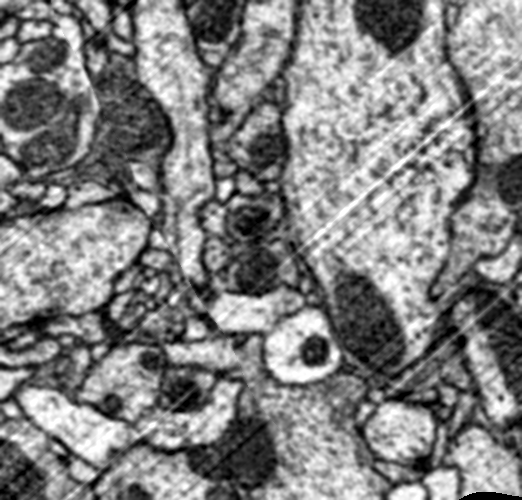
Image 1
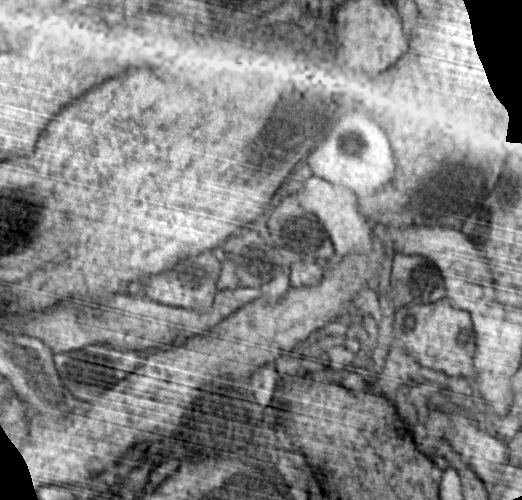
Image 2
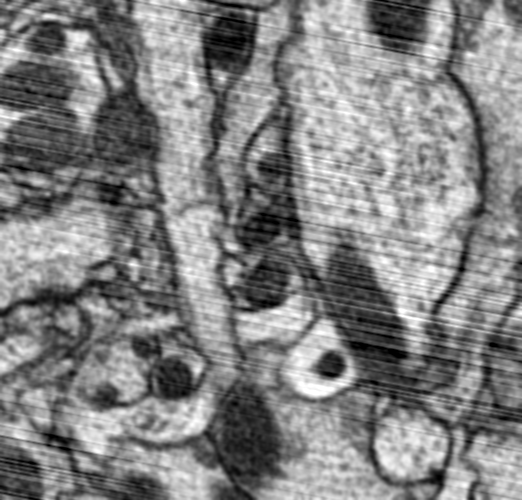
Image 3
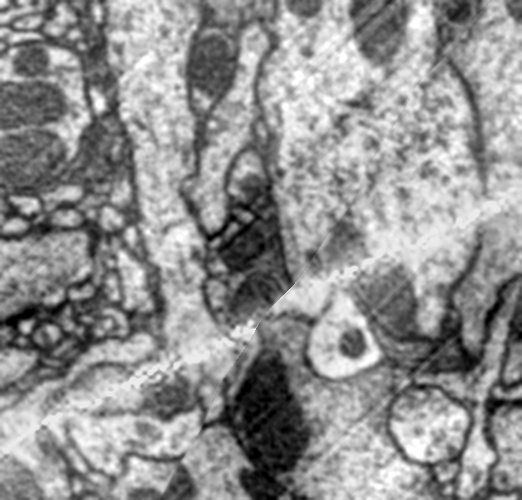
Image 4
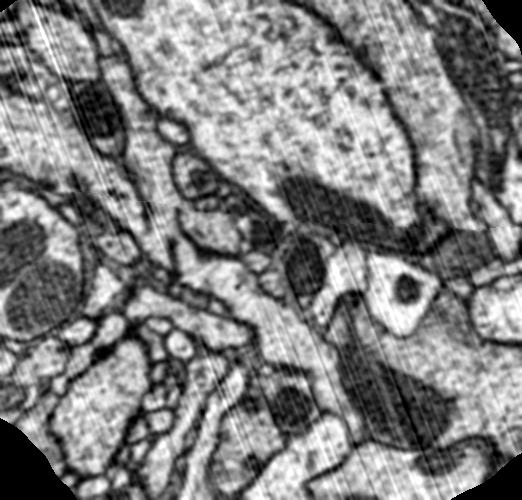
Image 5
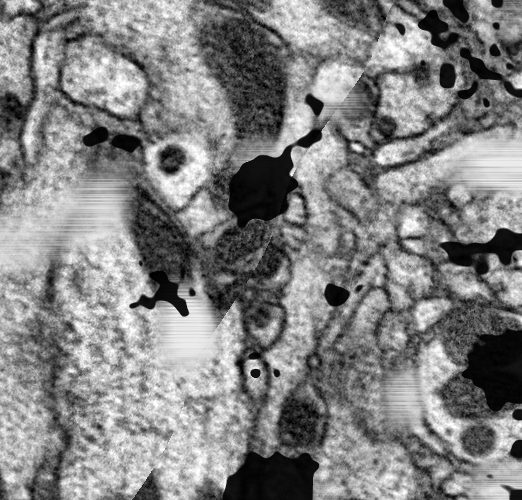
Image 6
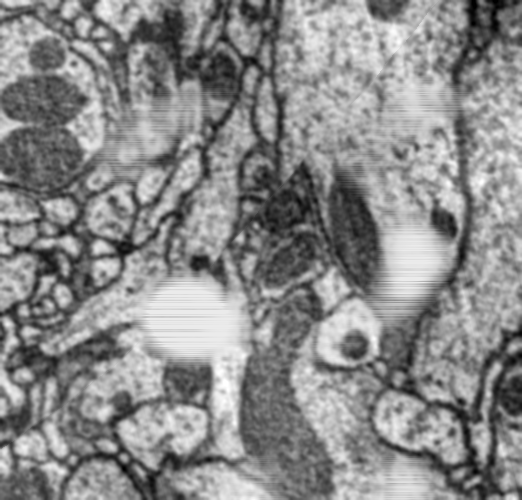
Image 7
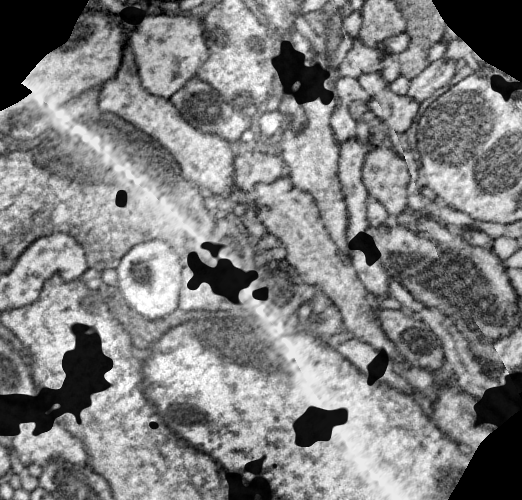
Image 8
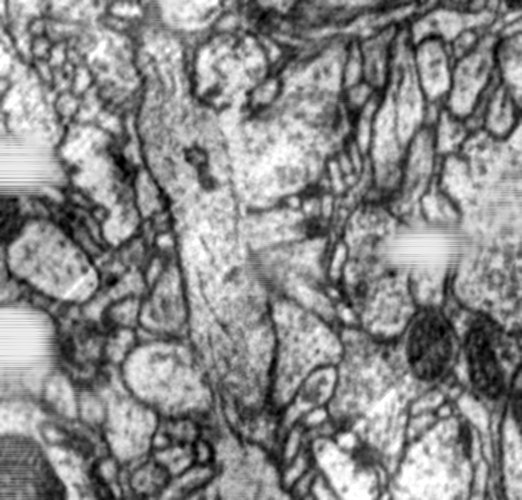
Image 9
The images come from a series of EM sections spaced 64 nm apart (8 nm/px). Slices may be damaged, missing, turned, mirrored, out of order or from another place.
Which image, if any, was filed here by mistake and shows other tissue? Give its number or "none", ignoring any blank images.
9

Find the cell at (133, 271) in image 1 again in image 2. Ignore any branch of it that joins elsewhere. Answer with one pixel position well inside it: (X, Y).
(353, 380)

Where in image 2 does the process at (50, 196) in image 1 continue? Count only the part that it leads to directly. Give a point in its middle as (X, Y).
(286, 466)

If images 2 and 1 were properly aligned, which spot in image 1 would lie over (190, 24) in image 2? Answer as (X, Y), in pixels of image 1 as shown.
(483, 272)

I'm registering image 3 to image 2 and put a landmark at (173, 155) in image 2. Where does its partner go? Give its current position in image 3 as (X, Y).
(390, 199)

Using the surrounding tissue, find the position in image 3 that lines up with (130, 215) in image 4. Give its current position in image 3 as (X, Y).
(149, 196)

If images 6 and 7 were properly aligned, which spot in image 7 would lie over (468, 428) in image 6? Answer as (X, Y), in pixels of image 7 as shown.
(54, 64)

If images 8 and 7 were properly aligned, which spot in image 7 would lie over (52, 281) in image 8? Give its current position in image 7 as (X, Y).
(416, 407)

